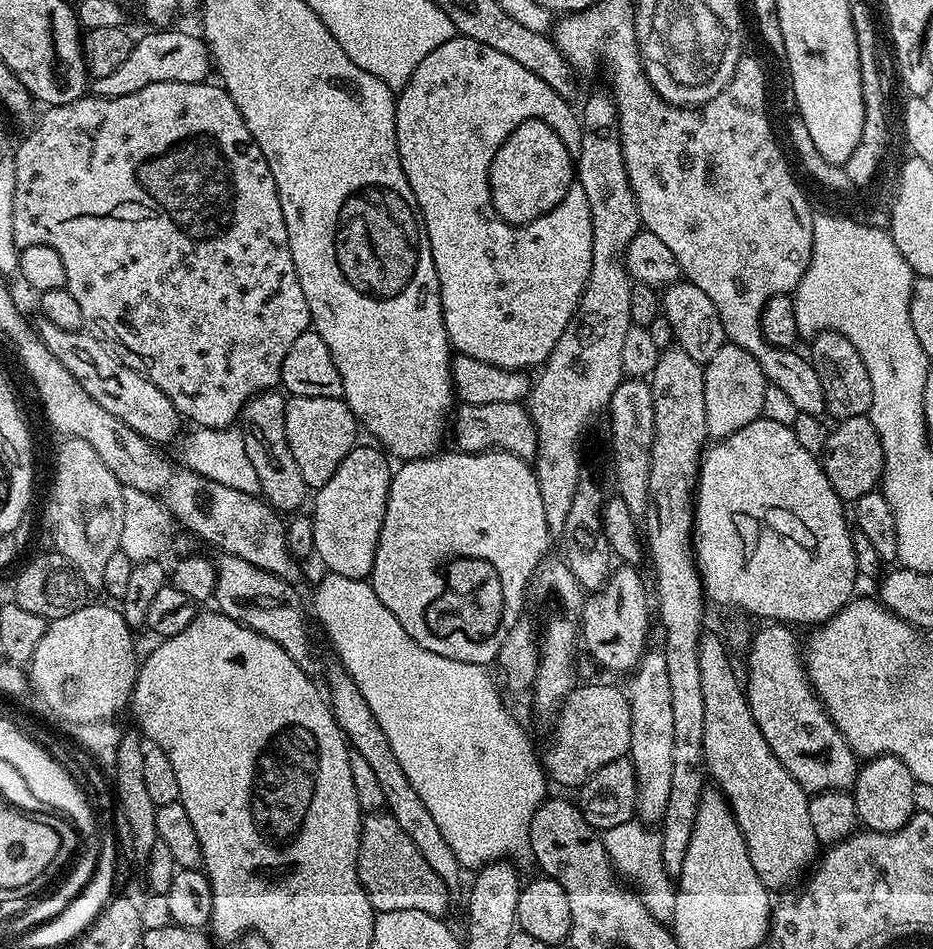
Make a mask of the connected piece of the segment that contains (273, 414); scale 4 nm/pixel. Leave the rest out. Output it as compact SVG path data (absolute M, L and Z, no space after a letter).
M269 390L251 396L240 411L238 431L246 442L248 464L258 473L259 495L275 508L277 513L296 514L310 496L310 489L302 480L301 471L290 452L286 436L286 396L283 391Z

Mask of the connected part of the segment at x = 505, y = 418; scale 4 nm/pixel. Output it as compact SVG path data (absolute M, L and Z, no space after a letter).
M461 403L451 417L450 436L456 439L455 447L461 452L509 452L529 462L536 458L535 424L523 403Z

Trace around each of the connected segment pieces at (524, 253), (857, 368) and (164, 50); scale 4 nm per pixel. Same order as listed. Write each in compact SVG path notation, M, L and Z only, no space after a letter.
M456 34L451 40L442 42L438 50L430 50L422 62L410 74L410 78L399 89L396 96L396 145L402 162L402 170L406 174L406 182L410 182L410 190L414 190L414 198L420 207L420 213L426 226L426 234L430 238L430 254L434 258L434 270L438 274L438 286L440 287L440 305L442 306L442 318L446 326L449 345L459 355L478 358L478 362L486 362L490 366L499 368L511 368L513 370L529 370L535 366L543 366L550 358L551 351L562 338L562 330L574 318L578 302L582 298L582 290L590 278L590 262L592 261L592 223L590 222L590 206L586 206L586 190L578 182L572 183L569 192L552 210L542 214L534 221L517 226L507 224L495 210L492 201L491 186L488 181L490 166L494 161L495 152L506 138L520 123L528 119L540 119L554 130L561 141L565 144L566 150L575 154L580 150L580 121L577 113L572 112L573 105L564 100L538 74L530 74L522 62L514 62L514 58L506 58L494 46L482 46L482 42L474 42L474 38Z
M821 330L811 337L812 353L810 359L818 374L818 382L822 382L822 394L827 415L839 422L855 416L867 416L872 411L872 387L870 374L858 354L854 350L854 342L846 338L838 330Z
M148 30L141 40L133 43L130 55L118 65L118 70L113 70L105 76L97 76L91 81L90 88L95 95L106 98L118 98L126 94L134 94L142 90L142 86L154 82L190 82L191 84L202 84L209 79L208 71L211 73L214 68L214 61L207 44L199 35L191 36L188 32L176 32L177 30Z

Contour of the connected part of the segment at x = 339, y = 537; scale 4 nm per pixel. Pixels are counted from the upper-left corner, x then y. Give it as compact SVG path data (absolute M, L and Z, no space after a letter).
M355 446L350 449L333 477L315 489L311 501L315 555L320 555L328 572L342 574L342 578L362 580L371 577L378 538L382 534L382 522L386 518L386 498L393 469L388 468L389 457L379 447L371 447Z

